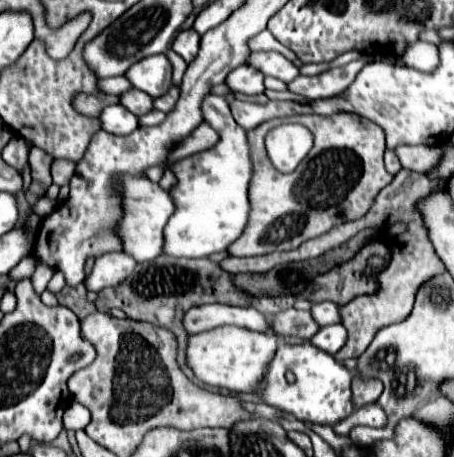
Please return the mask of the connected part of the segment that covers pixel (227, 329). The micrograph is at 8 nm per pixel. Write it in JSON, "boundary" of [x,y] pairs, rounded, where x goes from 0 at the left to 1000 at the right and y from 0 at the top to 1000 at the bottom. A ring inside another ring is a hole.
{"boundary":[[[489,713],[480,722],[463,722],[454,731],[419,735],[414,748],[414,796],[427,810],[432,827],[476,845],[502,849],[515,858],[546,858],[564,862],[568,845],[586,827],[595,810],[595,792],[604,788],[612,766],[612,735],[608,731],[577,731],[551,726],[524,713]]]}

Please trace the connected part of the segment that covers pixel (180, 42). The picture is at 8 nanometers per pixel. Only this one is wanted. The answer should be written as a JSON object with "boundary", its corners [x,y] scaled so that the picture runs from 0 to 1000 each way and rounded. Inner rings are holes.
{"boundary":[[[401,66],[401,70],[392,70],[392,79],[379,92],[379,109],[388,118],[396,118],[414,140],[432,127],[436,105],[441,105],[441,79],[427,66]]]}

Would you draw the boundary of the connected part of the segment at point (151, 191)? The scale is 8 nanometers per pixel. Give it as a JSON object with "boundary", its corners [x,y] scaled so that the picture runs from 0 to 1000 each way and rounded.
{"boundary":[[[286,389],[278,398],[278,477],[269,477],[269,525],[286,560],[304,573],[330,573],[361,551],[361,495],[383,468],[383,433],[326,389]]]}

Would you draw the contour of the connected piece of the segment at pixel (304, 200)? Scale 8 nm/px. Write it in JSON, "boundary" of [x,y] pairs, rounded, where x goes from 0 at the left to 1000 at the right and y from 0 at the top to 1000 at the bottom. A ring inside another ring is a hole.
{"boundary":[[[744,245],[731,254],[705,254],[705,249],[656,249],[639,258],[604,258],[568,280],[546,289],[546,311],[551,311],[551,337],[559,346],[559,389],[551,394],[551,486],[542,495],[542,512],[524,521],[507,538],[507,560],[577,560],[595,551],[630,551],[630,547],[652,547],[665,530],[709,516],[736,495],[762,490],[793,481],[824,446],[824,433],[833,420],[863,398],[863,381],[846,368],[846,328],[850,328],[850,306],[846,306],[846,284],[824,271],[811,258],[797,258],[789,249],[767,249],[767,245]],[[621,267],[656,267],[674,276],[687,298],[692,298],[692,324],[678,333],[678,341],[661,354],[656,372],[639,381],[621,381],[604,368],[595,354],[586,324],[581,324],[581,298],[590,284]]]}

